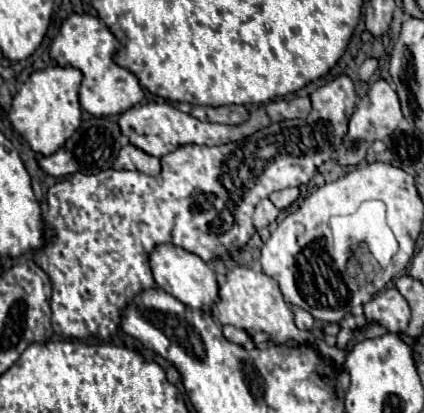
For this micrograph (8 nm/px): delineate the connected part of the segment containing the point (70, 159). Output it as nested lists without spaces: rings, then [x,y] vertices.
[[[88,117],[82,121],[76,133],[64,143],[64,147],[60,147],[54,155],[40,159],[40,167],[52,177],[68,177],[72,173],[96,175],[112,167],[120,151],[120,139],[122,133],[116,123],[116,117]]]

